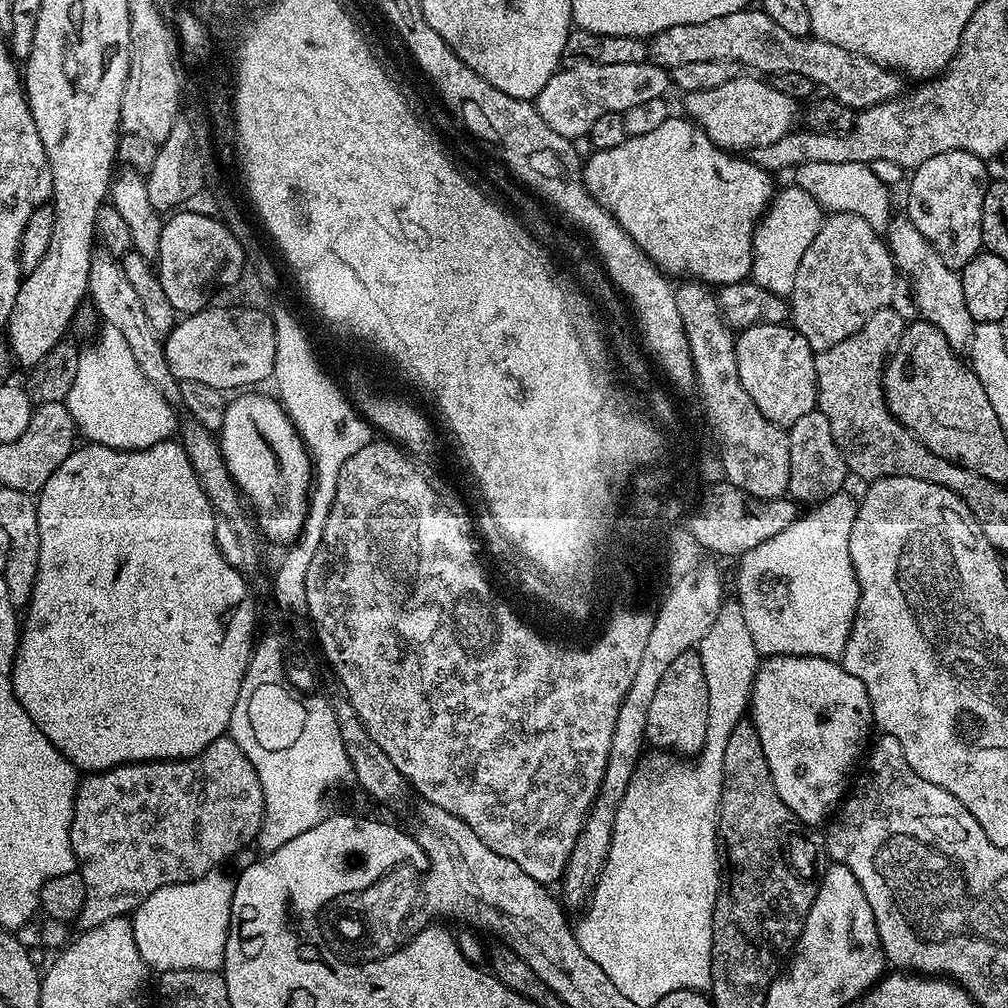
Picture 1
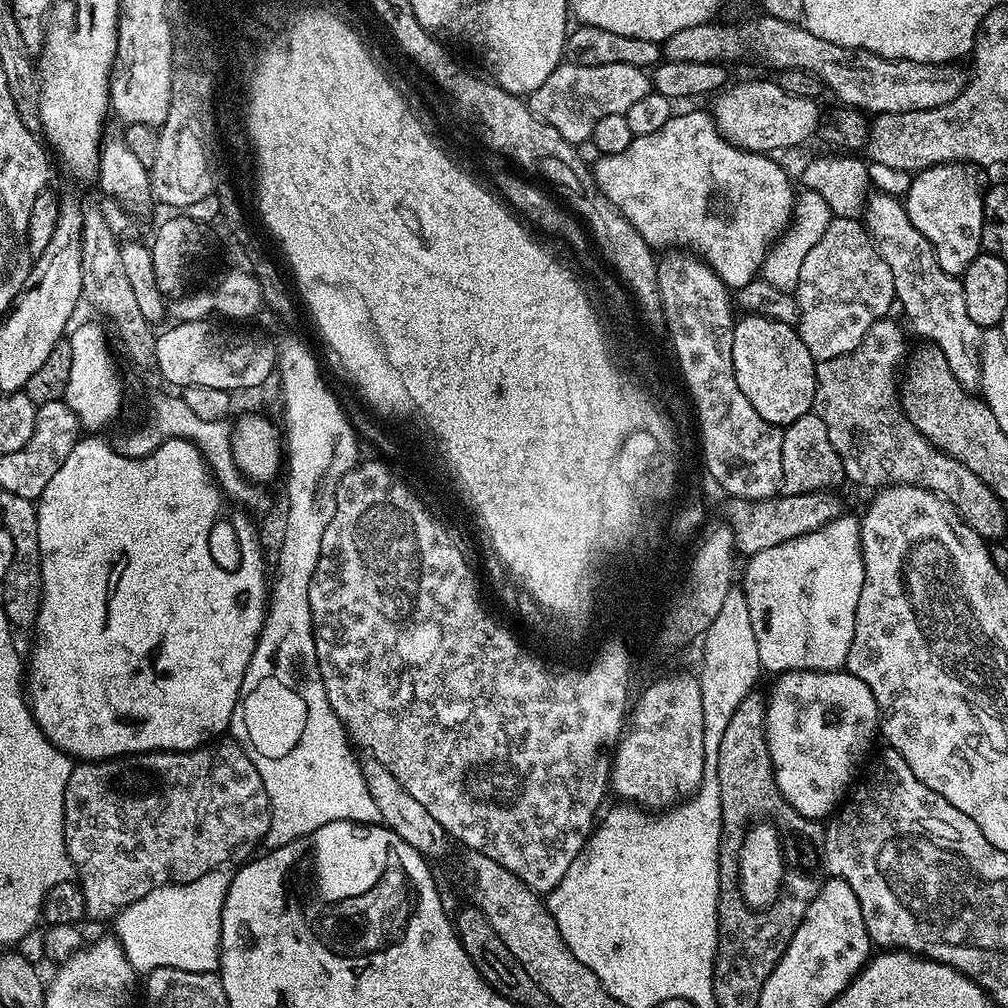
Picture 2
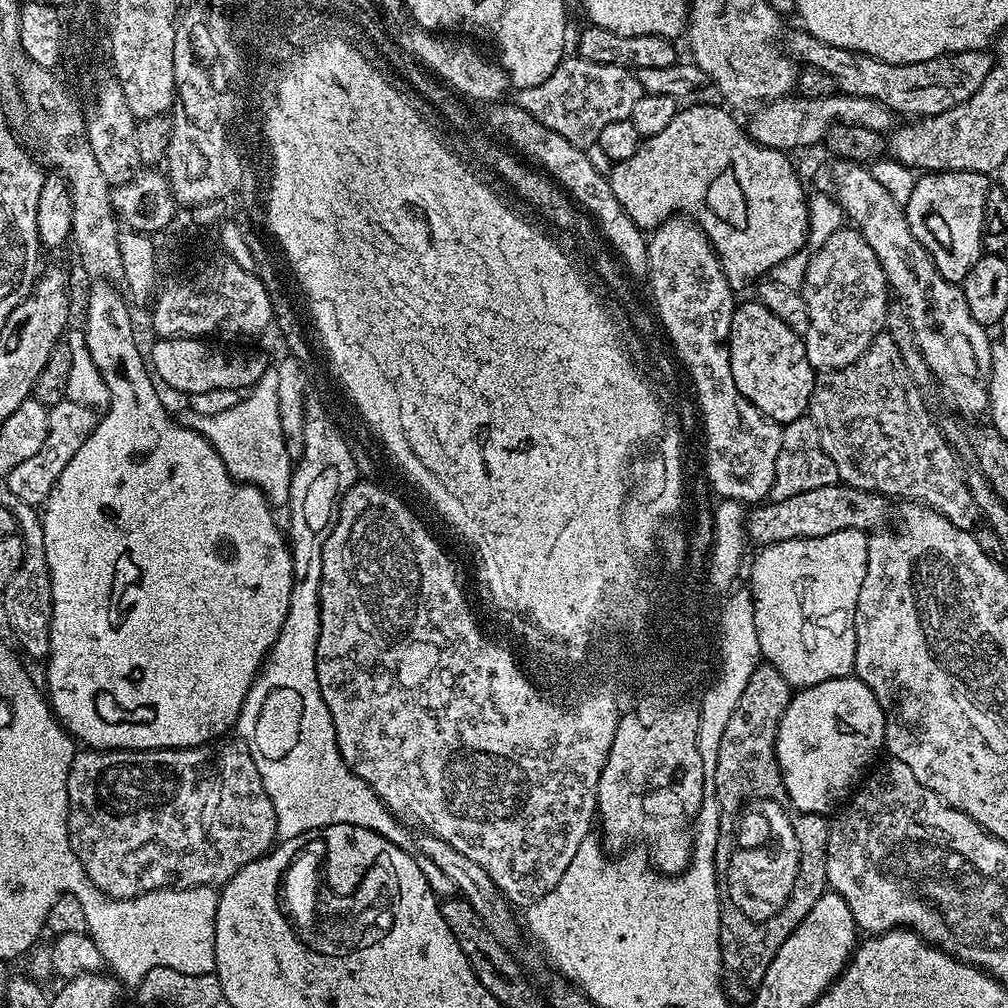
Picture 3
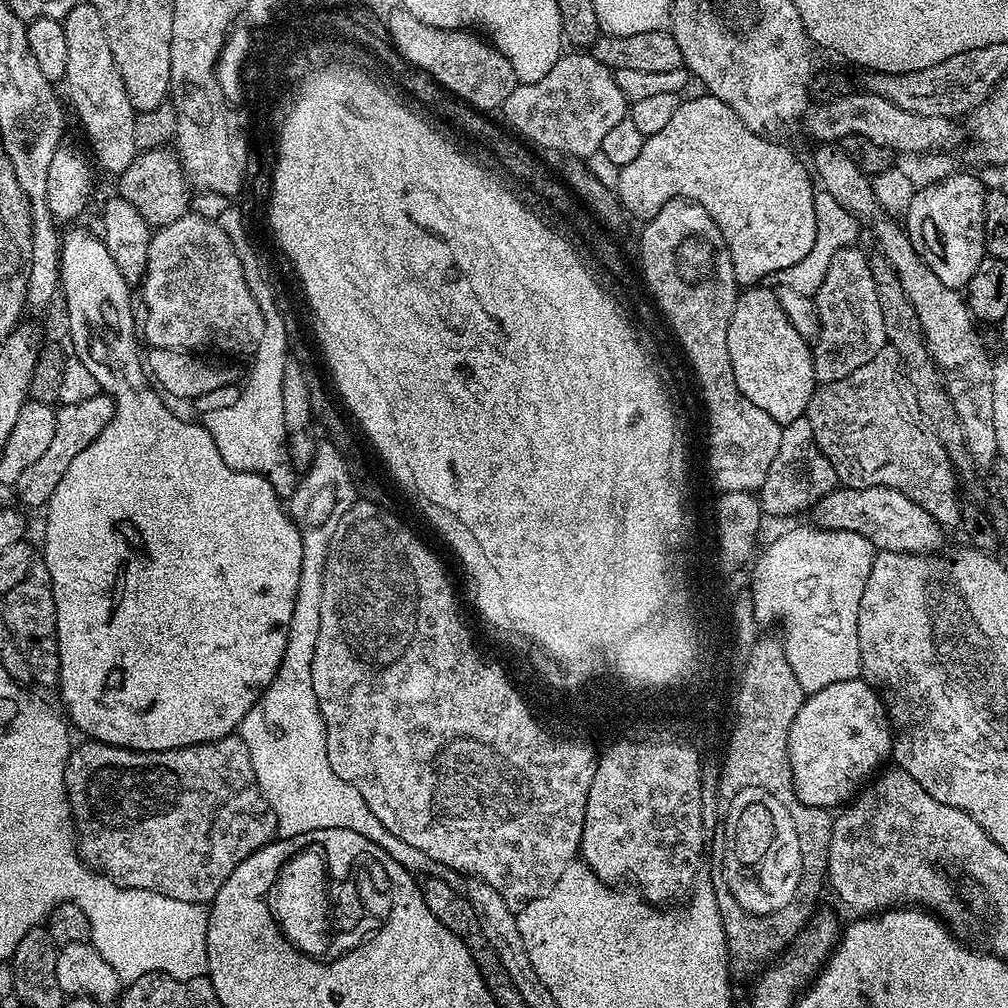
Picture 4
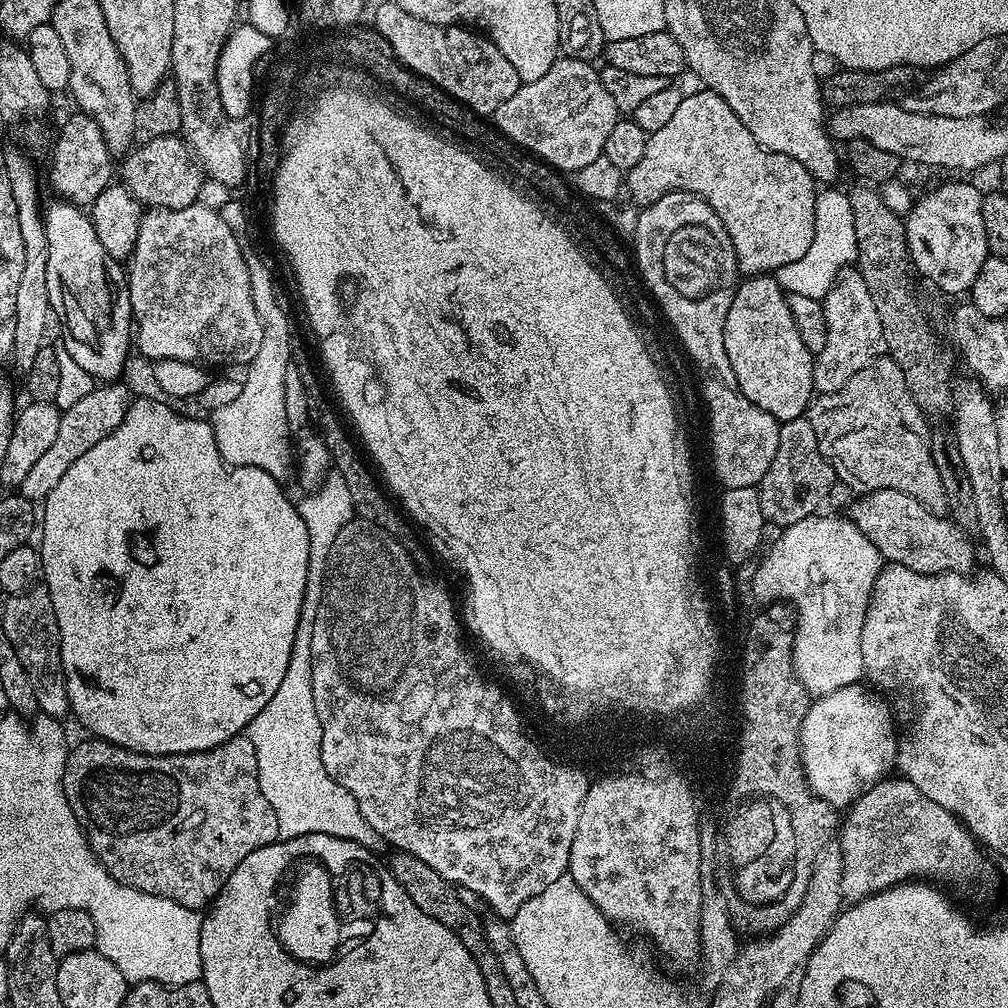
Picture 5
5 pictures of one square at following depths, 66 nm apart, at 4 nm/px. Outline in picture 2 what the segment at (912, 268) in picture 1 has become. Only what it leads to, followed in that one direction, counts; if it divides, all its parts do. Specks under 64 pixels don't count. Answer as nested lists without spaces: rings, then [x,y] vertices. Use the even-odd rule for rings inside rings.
[[[873,191],[866,201],[862,223],[878,254],[882,256],[882,261],[890,266],[896,291],[895,303],[908,315],[913,330],[924,339],[921,341],[942,350],[942,358],[950,362],[950,370],[954,370],[954,378],[958,378],[963,388],[979,389],[982,329],[970,319],[966,311],[966,294],[960,280],[946,274],[946,270],[938,266],[938,258],[930,242],[926,242],[922,230],[910,222],[910,214],[904,209],[903,199]]]

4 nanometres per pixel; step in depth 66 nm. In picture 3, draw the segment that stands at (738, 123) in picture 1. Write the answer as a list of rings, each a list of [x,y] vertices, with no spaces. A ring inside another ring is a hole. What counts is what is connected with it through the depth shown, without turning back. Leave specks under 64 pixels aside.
[[[789,94],[780,96],[777,100],[761,103],[752,114],[752,121],[746,124],[748,135],[762,146],[781,150],[808,148],[811,144],[819,145],[830,130],[830,126],[835,124],[862,126],[865,130],[874,130],[881,134],[891,133],[894,127],[892,121],[894,114],[886,106],[882,106],[882,102],[872,98],[858,98],[843,94],[830,98],[806,98]]]

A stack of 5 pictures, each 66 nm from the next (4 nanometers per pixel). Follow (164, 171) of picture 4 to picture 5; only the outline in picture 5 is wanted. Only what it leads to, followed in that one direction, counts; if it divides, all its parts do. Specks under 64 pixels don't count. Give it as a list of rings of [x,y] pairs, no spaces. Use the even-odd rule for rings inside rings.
[[[164,135],[143,142],[131,149],[122,163],[121,183],[143,207],[185,209],[197,203],[204,174],[193,160],[188,144],[179,135]]]

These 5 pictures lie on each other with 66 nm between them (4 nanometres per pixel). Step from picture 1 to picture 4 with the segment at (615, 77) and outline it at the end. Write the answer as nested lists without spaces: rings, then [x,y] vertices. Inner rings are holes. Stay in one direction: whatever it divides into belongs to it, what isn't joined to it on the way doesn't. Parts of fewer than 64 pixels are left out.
[[[572,50],[569,56],[568,53],[561,55],[560,60],[550,66],[550,74],[546,74],[546,78],[538,82],[517,83],[514,94],[506,98],[502,109],[505,120],[503,123],[517,137],[525,141],[533,140],[538,147],[549,148],[552,152],[565,152],[565,157],[568,158],[587,158],[600,150],[602,138],[606,138],[606,133],[618,122],[622,122],[629,112],[630,102],[622,94],[622,90],[618,90],[613,69],[602,66],[602,62],[598,62],[584,50]]]

